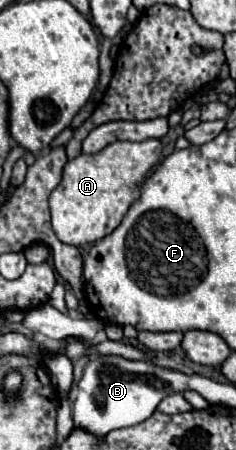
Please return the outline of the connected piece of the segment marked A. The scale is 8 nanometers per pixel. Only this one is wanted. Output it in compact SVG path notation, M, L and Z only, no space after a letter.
M145 139L139 143L115 141L99 153L81 153L67 161L63 179L49 197L51 227L61 243L87 245L109 235L125 217L133 201L141 193L141 183L153 165L159 161L163 145L159 139Z

